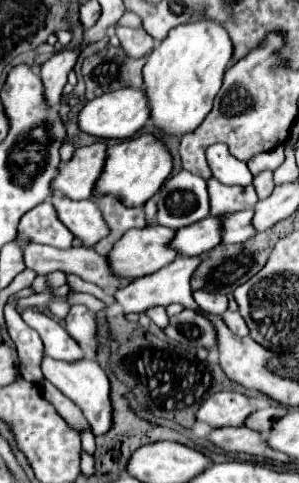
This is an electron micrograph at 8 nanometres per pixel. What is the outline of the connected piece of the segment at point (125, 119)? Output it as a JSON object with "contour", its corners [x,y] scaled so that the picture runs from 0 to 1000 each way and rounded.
{"contour":[[[421,178],[368,195],[341,195],[288,211],[288,219],[268,228],[268,269],[328,286],[395,286],[395,290],[441,286],[495,248],[502,248],[495,203],[482,186],[441,178]]]}

